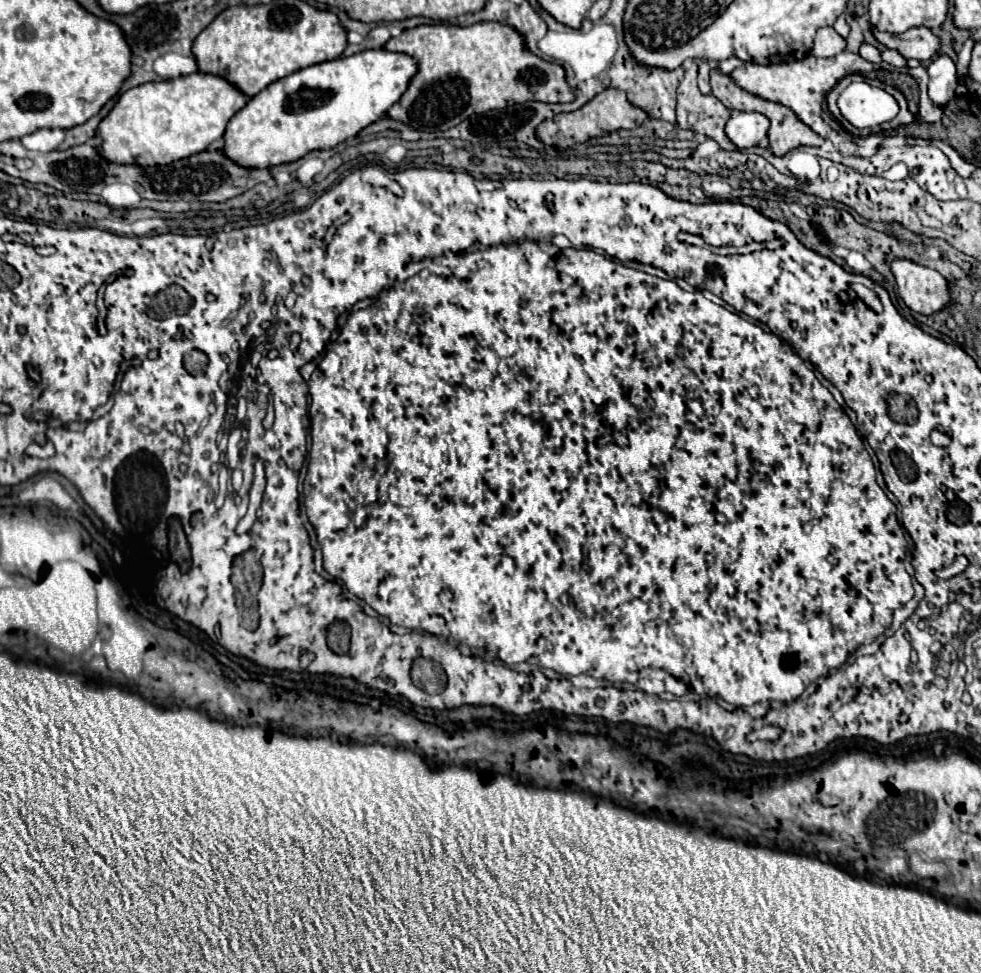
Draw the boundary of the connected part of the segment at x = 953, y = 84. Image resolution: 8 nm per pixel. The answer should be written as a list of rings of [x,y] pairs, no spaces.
[[[939,54],[933,58],[933,62],[927,66],[929,70],[929,98],[937,108],[947,106],[947,102],[955,96],[957,88],[957,74],[955,74],[955,64],[951,58],[945,54]]]

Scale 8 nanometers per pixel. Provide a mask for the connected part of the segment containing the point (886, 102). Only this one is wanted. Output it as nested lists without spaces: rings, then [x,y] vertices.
[[[853,82],[841,92],[839,110],[855,128],[871,128],[891,122],[899,112],[899,104],[881,88]]]

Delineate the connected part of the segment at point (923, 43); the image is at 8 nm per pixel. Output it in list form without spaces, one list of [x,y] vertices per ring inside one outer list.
[[[871,26],[871,32],[879,44],[897,50],[907,60],[915,58],[919,62],[927,62],[941,48],[939,36],[935,36],[929,28],[911,28],[909,32],[903,34],[885,34],[885,32],[877,32],[877,28]]]

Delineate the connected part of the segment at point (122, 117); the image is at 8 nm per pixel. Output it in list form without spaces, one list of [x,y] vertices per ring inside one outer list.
[[[201,72],[129,88],[97,126],[97,138],[101,140],[99,152],[113,164],[137,166],[165,166],[189,158],[219,140],[231,116],[245,102],[247,96],[225,78]]]

